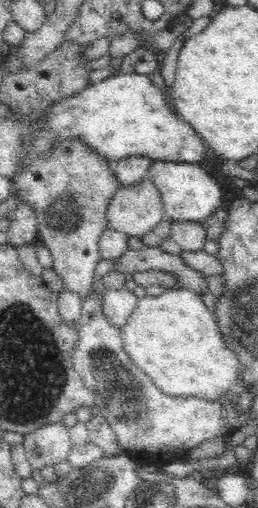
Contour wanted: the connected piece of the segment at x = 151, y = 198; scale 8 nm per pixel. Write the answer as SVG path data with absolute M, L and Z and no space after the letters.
M149 177L130 186L121 184L110 199L106 218L109 228L140 238L163 223L161 194Z

